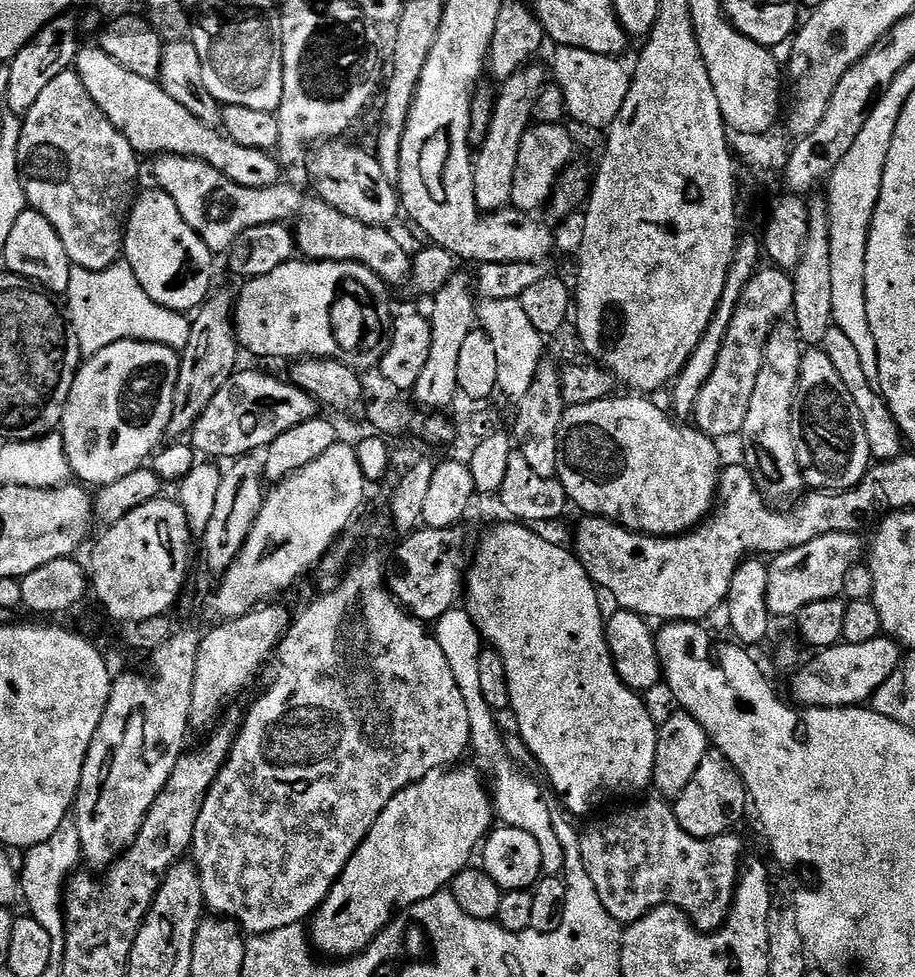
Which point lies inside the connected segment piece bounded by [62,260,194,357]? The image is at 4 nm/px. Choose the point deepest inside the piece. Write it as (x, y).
(110, 307)

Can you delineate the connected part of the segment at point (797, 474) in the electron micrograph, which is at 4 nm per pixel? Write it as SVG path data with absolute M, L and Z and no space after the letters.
M796 327L786 330L776 328L769 336L764 350L763 362L756 378L756 384L751 387L748 412L744 426L738 435L742 442L742 458L740 458L745 471L751 473L760 495L766 500L772 498L797 499L805 489L804 476L801 474L797 450L793 444L792 413L795 409L794 396L798 394L799 370L805 350L808 348L805 337Z

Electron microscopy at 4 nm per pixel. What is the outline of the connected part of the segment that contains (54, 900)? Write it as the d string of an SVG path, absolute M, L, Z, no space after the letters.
M67 816L44 843L25 851L24 864L21 863L19 882L21 895L26 900L29 915L43 928L60 930L64 926L64 895L71 874L83 859L80 830L74 817Z

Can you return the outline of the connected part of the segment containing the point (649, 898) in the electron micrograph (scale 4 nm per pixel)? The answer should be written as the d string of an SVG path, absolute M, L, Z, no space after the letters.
M655 799L648 800L629 812L620 812L609 820L600 820L593 828L588 828L579 835L579 867L590 878L602 906L606 906L608 913L620 921L621 925L633 924L661 904L672 904L687 914L697 932L711 934L723 929L732 906L732 898L736 895L738 877L742 872L740 851L744 848L743 842L734 834L715 836L709 840L694 838L686 834L682 826L678 826L673 805L663 799Z

